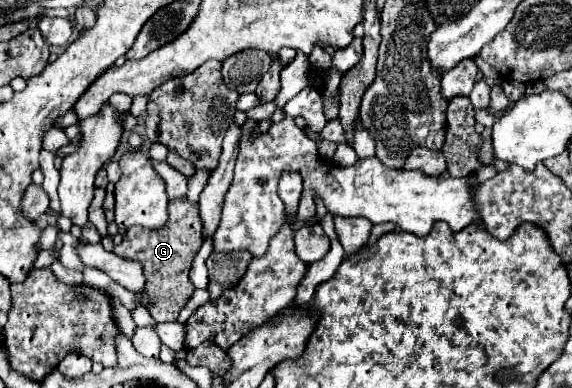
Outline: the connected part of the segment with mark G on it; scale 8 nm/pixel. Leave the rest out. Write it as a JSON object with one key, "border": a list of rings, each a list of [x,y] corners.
{"border":[[[180,197],[170,201],[170,217],[168,223],[156,231],[146,229],[146,227],[130,227],[126,235],[122,237],[122,243],[114,247],[114,253],[140,261],[144,265],[144,271],[148,275],[148,295],[152,297],[152,307],[150,315],[156,319],[156,323],[164,321],[176,321],[180,309],[188,303],[188,299],[194,293],[194,285],[188,277],[192,261],[204,243],[202,239],[202,219],[200,219],[200,209],[198,203],[192,203],[188,197]]]}

